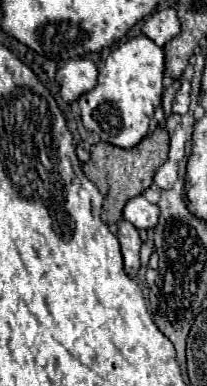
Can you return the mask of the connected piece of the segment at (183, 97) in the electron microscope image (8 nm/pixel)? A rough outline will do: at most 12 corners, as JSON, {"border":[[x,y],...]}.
{"border":[[183,81],[175,95],[173,113],[185,115],[189,109],[191,81]]}

